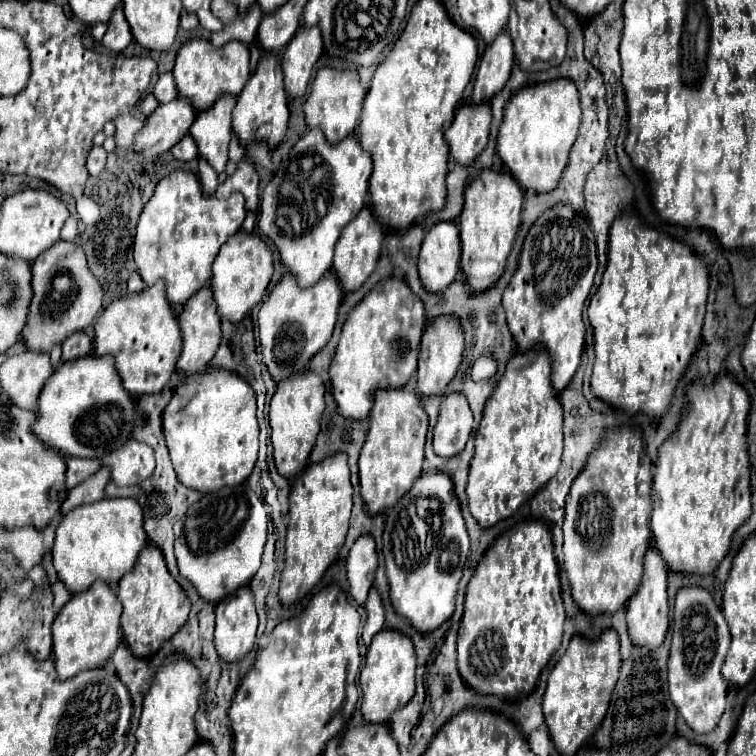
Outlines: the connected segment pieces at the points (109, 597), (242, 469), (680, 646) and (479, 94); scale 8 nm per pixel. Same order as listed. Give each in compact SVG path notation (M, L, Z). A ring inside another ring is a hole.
M95 583L87 591L71 597L71 601L59 611L53 623L53 653L59 681L71 679L79 671L105 665L105 661L121 643L119 617L121 605L107 583Z
M225 369L191 377L175 391L167 405L163 433L177 479L183 485L199 493L219 491L219 487L235 487L247 481L257 461L259 427L255 417L255 393L243 379L239 379L239 375ZM205 377L209 379L209 385L203 387L201 383ZM185 387L191 387L187 391L189 397L181 399Z
M685 587L677 593L673 609L673 639L669 655L669 697L679 715L695 733L709 733L721 721L725 711L727 681L723 681L721 665L729 651L731 635L721 609L709 591L701 587Z
M503 31L483 53L477 77L475 77L475 87L473 87L473 103L485 103L499 93L509 75L511 67L515 63L513 57L513 41L511 37Z

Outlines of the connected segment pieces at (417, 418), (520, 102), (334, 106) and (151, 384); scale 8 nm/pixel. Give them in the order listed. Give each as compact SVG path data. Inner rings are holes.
M381 389L375 393L375 405L369 417L367 441L359 457L361 499L369 515L377 515L397 505L421 475L423 447L427 439L427 413L415 393L405 389Z
M569 79L525 87L509 99L499 127L497 155L523 189L547 193L557 187L561 173L569 163L569 151L577 139L579 119L579 91Z
M323 67L317 71L311 93L305 103L305 121L309 127L319 127L331 145L337 145L345 137L355 133L359 123L359 115L363 109L365 89L359 83L359 75L355 71L339 71L331 67Z
M155 283L141 293L113 301L95 323L95 355L111 355L115 369L131 397L161 391L175 373L175 361L181 353L181 329L165 297L165 285Z

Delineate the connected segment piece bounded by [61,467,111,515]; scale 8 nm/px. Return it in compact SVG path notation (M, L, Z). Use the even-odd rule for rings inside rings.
M101 467L95 475L91 475L91 479L85 479L79 487L73 487L73 489L69 491L67 501L65 501L63 507L61 507L61 515L67 515L67 513L69 513L71 509L75 509L77 505L103 499L103 489L105 489L109 477L111 477L111 475L109 475L109 469L107 469L107 467Z

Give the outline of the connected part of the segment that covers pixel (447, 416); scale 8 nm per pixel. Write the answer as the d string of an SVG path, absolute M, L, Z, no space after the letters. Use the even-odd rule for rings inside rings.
M451 393L443 397L439 419L433 429L433 451L439 457L453 457L463 451L473 427L473 413L465 395Z

